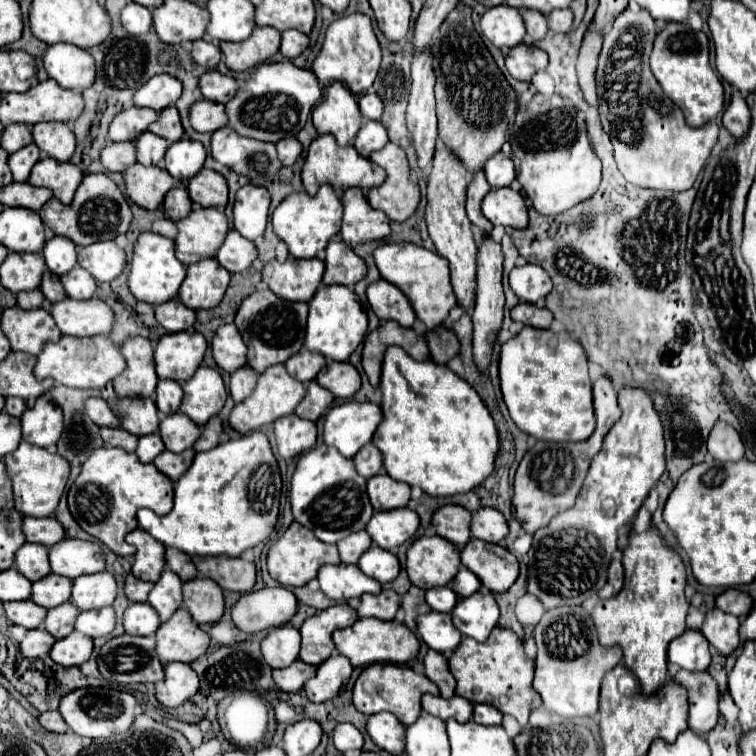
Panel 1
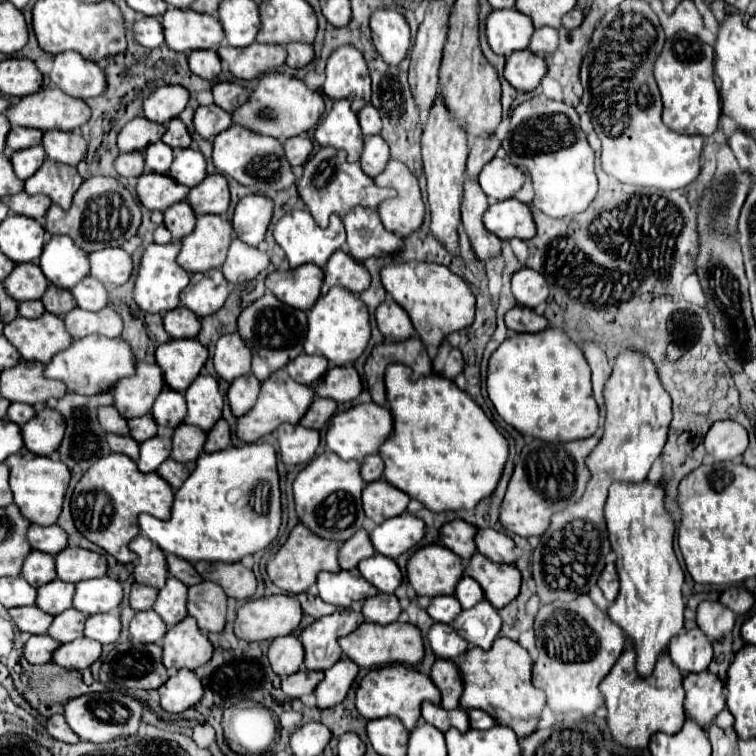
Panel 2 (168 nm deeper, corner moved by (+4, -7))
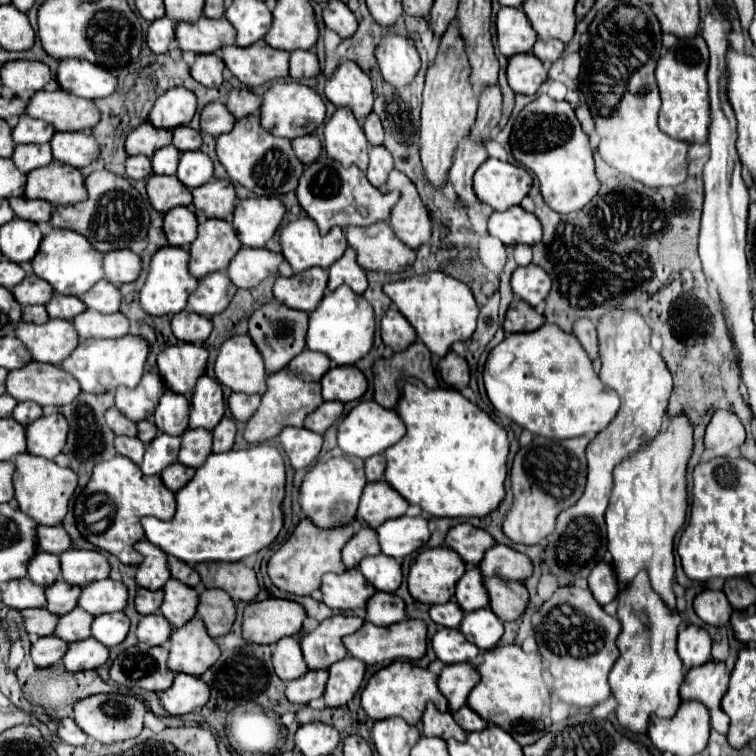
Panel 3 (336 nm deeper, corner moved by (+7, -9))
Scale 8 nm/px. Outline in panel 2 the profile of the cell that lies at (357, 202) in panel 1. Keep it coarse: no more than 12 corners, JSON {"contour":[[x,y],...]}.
{"contour":[[373,209],[343,215],[351,257],[393,255],[403,239]]}

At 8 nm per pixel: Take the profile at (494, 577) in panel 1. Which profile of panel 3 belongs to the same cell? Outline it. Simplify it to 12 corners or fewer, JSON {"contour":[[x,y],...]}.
{"contour":[[484,577],[490,609],[502,621],[518,619],[528,605],[520,581]]}

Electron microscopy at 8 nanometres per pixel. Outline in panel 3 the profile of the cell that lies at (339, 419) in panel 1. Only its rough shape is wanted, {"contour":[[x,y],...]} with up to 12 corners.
{"contour":[[358,403],[338,425],[338,447],[368,459],[406,433],[394,409]]}

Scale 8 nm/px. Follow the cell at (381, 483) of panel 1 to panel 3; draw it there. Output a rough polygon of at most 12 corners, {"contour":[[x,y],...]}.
{"contour":[[386,481],[366,483],[358,519],[376,529],[408,501]]}

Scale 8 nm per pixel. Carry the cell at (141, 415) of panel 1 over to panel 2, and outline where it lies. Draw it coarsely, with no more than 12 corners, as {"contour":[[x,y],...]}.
{"contour":[[151,415],[129,419],[131,437],[139,443],[157,435]]}

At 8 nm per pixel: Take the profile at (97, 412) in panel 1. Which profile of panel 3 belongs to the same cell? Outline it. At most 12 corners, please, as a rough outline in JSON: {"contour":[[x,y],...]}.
{"contour":[[116,407],[106,413],[106,423],[116,435],[136,437],[136,423]]}

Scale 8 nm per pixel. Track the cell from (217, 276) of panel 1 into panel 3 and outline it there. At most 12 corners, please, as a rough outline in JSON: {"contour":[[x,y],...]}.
{"contour":[[224,271],[208,273],[188,297],[204,317],[222,313],[236,287]]}

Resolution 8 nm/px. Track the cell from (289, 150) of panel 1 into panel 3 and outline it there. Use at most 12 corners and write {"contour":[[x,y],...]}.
{"contour":[[316,135],[292,141],[296,157],[304,165],[316,161],[322,145]]}

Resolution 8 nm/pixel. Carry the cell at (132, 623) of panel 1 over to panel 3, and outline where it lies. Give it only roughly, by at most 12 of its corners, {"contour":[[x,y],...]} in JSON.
{"contour":[[162,613],[144,615],[136,627],[138,641],[164,645],[170,625]]}

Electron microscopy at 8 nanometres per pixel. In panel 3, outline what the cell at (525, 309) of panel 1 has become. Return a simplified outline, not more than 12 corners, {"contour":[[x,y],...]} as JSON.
{"contour":[[522,299],[506,311],[504,331],[524,333],[544,325],[544,317]]}

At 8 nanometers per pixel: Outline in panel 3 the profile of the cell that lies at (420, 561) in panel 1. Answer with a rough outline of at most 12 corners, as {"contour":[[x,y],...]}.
{"contour":[[448,547],[422,551],[408,573],[420,603],[446,603],[464,575]]}

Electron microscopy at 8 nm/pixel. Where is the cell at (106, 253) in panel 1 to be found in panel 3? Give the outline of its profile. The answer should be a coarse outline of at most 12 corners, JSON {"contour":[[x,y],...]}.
{"contour":[[130,249],[106,253],[104,279],[118,287],[136,281],[140,257]]}

